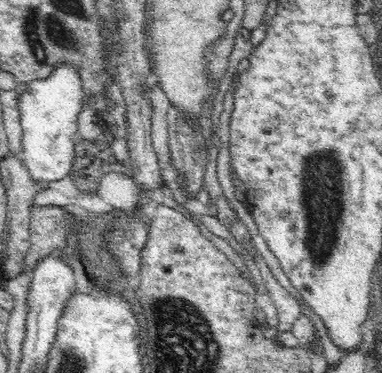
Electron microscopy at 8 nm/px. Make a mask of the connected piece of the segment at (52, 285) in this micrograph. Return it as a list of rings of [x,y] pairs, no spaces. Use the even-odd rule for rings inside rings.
[[[50,256],[31,273],[31,285],[27,293],[27,333],[26,344],[30,348],[50,350],[56,338],[58,322],[62,316],[65,304],[72,298],[76,288],[74,271],[63,259]]]

